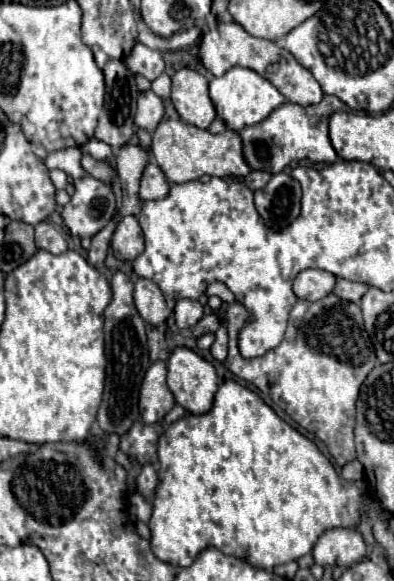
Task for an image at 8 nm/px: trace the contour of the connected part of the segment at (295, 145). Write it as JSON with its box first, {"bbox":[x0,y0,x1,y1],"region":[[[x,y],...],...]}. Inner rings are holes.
{"bbox":[239,95,343,174],"region":[[[325,95],[319,104],[307,108],[285,102],[277,110],[273,110],[263,122],[243,128],[239,136],[243,138],[243,154],[247,164],[253,170],[265,170],[269,174],[279,174],[289,164],[301,160],[333,164],[339,156],[329,140],[329,116],[331,112],[339,110],[340,104],[343,106],[339,98],[331,95]],[[328,99],[333,99],[334,104],[328,104]]]}

